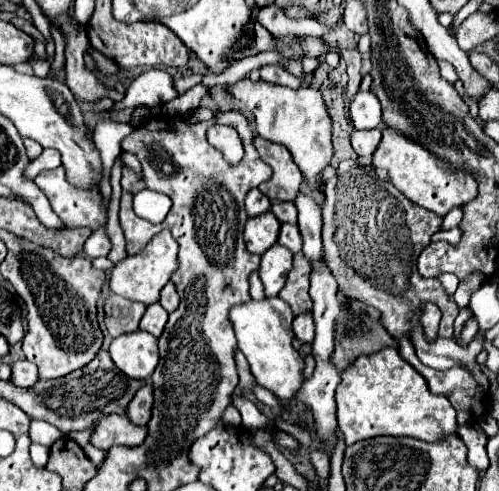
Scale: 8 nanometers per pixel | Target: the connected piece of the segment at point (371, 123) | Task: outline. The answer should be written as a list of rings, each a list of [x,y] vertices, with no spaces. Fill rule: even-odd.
[[[358,91],[350,103],[350,119],[354,129],[374,129],[382,123],[380,101],[370,91]]]

